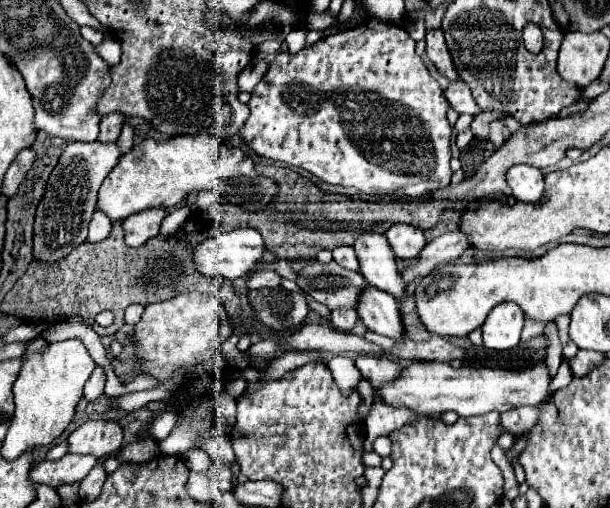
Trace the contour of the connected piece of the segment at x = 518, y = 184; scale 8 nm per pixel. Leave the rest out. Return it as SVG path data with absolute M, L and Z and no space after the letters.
M516 164L506 172L506 182L518 202L538 202L544 192L544 176L538 168Z

